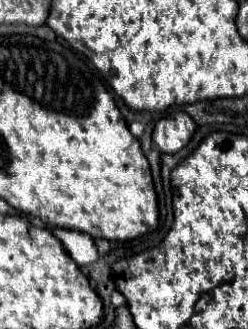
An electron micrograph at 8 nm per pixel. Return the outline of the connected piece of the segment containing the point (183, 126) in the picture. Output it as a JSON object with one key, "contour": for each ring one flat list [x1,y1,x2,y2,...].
{"contour":[[185,112,161,118,153,130,153,142,161,152,179,152,195,132,195,122]]}

